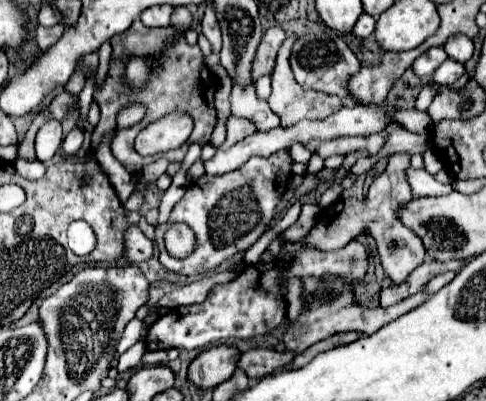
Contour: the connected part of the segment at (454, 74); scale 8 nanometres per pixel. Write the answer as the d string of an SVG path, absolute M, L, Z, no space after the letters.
M448 58L448 60L442 62L442 64L436 68L436 72L430 76L430 82L440 84L440 86L452 84L454 80L458 80L458 78L462 76L462 72L464 72L464 64L458 64L458 62L454 62L454 60Z

